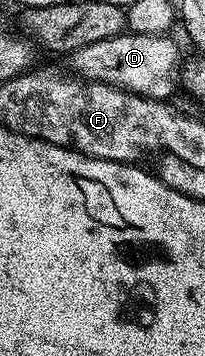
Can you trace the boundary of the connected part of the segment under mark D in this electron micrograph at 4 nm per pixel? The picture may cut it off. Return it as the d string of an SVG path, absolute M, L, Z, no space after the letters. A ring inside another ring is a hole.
M123 32L112 36L108 40L96 40L96 44L88 44L84 48L75 50L69 55L73 73L96 82L109 82L112 86L120 86L123 90L130 90L134 94L143 94L145 98L169 99L170 93L180 86L180 75L184 65L182 50L173 42L173 37L164 34L136 34Z

